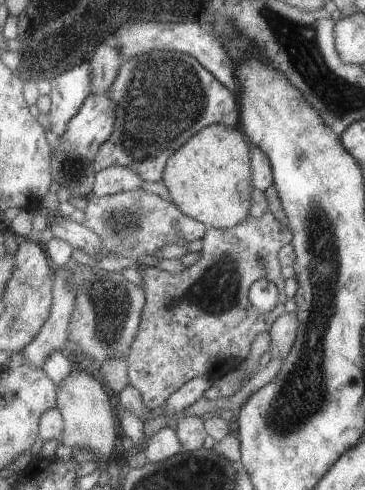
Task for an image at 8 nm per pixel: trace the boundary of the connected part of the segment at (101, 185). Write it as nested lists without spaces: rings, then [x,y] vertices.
[[[112,166],[98,172],[94,195],[113,196],[130,190],[141,190],[147,179],[126,166]]]

